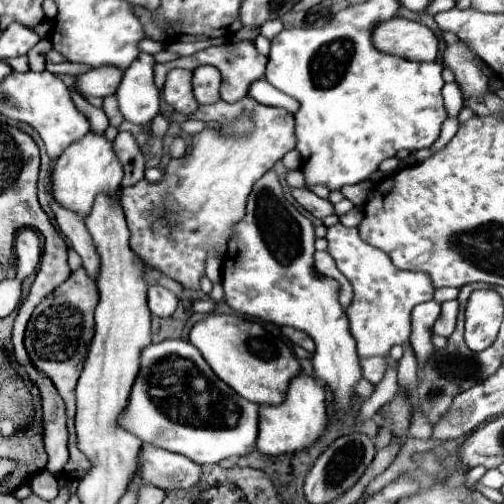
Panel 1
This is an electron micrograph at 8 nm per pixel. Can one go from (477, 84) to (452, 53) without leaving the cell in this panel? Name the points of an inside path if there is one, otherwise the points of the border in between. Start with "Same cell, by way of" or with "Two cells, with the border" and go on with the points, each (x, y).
Same cell, by way of (465, 66)

